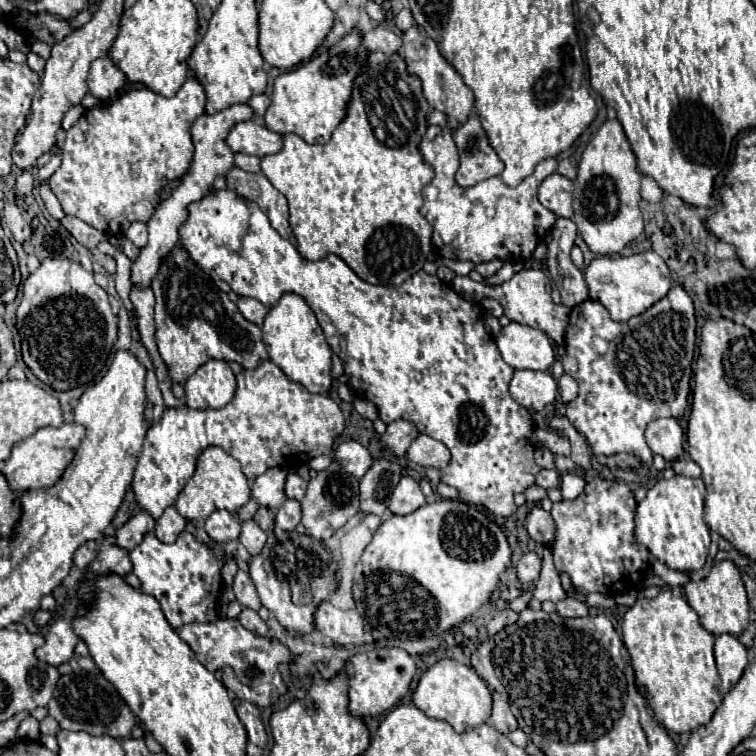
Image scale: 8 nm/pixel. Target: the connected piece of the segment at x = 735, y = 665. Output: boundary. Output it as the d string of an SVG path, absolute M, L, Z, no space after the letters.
M721 634L715 640L715 662L721 676L721 694L727 694L747 668L749 652L737 636Z

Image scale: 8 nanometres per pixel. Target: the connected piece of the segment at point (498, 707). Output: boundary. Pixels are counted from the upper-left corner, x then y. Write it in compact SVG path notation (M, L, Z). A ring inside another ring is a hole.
M493 692L493 714L489 718L489 724L493 728L497 728L499 732L503 732L503 734L517 728L517 720L515 720L509 704L501 698L499 692Z

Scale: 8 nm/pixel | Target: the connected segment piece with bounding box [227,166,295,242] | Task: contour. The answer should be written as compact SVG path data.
M235 166L227 172L227 188L233 188L241 196L257 202L259 208L269 216L271 226L275 230L285 230L287 238L295 242L293 230L289 226L287 198L267 180L265 174L251 174Z

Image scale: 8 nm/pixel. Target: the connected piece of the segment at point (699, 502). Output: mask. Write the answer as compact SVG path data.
M661 478L653 488L649 488L645 500L641 500L637 506L633 530L635 540L645 546L659 562L673 570L701 570L709 552L709 526L703 520L703 504L705 484L701 478Z

